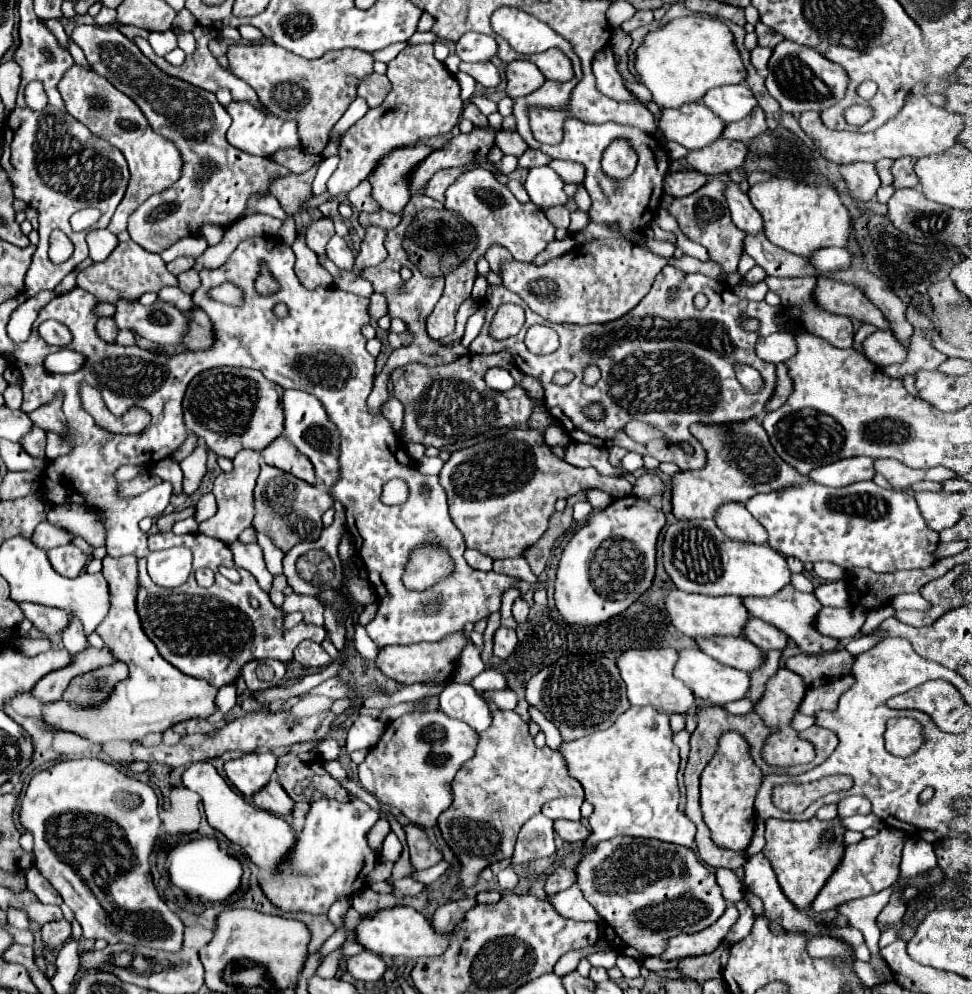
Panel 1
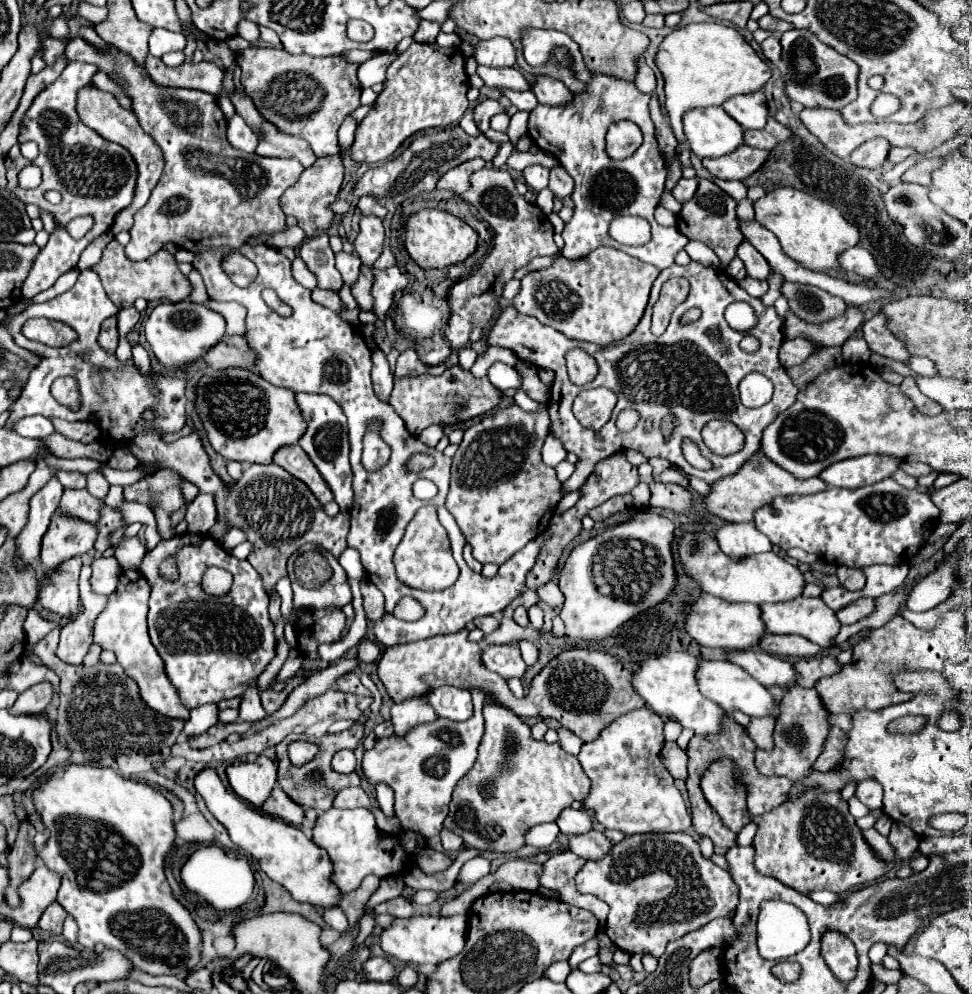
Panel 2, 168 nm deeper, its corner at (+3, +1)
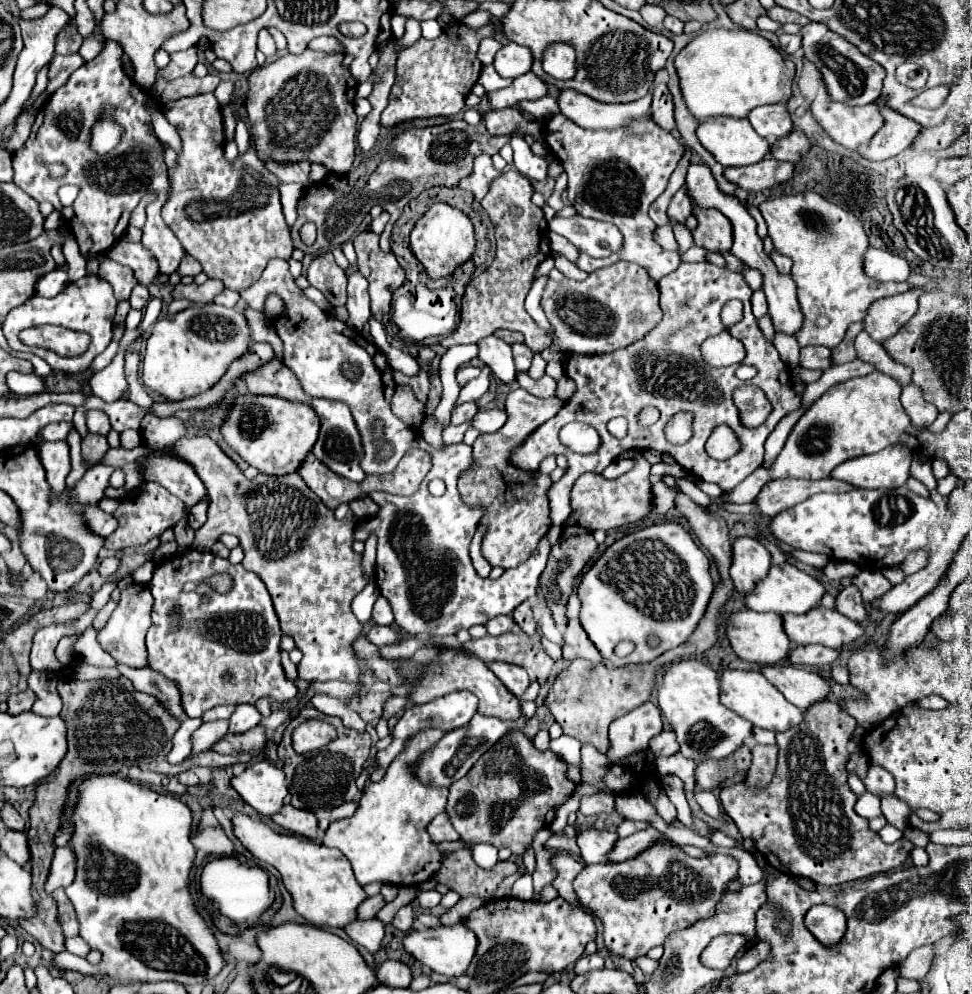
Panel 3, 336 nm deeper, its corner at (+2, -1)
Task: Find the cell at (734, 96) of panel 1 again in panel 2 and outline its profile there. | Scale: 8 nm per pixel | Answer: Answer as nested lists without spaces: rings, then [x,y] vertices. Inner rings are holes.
[[[762,91],[732,97],[722,107],[724,107],[724,111],[728,111],[728,115],[732,115],[736,121],[740,121],[740,125],[744,129],[762,129],[770,117],[766,97]]]

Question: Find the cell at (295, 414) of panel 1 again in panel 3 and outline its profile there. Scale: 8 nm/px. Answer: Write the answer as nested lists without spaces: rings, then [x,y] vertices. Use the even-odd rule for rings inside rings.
[[[311,399],[311,407],[321,419],[319,437],[317,437],[317,443],[315,443],[311,453],[325,467],[329,467],[333,473],[337,473],[337,475],[341,475],[341,477],[345,477],[349,481],[361,483],[365,479],[365,473],[359,467],[359,459],[363,455],[363,449],[361,449],[361,437],[357,433],[357,427],[353,423],[349,407],[345,403],[341,403],[341,401],[331,401],[331,399]]]

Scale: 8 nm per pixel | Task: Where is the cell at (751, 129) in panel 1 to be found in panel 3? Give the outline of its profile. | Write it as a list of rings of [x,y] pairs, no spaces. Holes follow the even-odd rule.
[[[793,129],[789,135],[785,135],[783,139],[777,139],[777,143],[771,145],[769,155],[779,161],[797,163],[807,149],[809,149],[809,139],[805,137],[805,133],[801,129]]]

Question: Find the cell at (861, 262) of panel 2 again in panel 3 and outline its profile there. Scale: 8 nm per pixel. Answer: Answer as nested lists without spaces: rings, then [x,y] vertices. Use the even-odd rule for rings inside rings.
[[[869,247],[863,259],[863,271],[877,281],[905,281],[911,273],[907,261],[883,249]]]

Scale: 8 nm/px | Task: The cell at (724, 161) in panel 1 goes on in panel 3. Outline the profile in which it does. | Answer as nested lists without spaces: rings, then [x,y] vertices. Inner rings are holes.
[[[765,157],[753,165],[725,167],[723,175],[727,181],[739,185],[745,191],[763,191],[787,181],[793,175],[793,163]]]

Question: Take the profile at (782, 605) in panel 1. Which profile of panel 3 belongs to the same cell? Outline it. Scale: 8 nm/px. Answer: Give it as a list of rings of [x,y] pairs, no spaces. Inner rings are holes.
[[[815,607],[805,615],[783,615],[783,629],[793,645],[819,643],[841,649],[863,635],[863,627],[835,609]]]

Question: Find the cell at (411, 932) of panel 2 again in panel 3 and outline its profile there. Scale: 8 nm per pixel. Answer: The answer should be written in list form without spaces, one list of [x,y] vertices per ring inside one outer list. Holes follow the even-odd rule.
[[[463,923],[437,925],[431,929],[413,929],[409,935],[403,937],[403,947],[409,955],[413,955],[421,965],[429,967],[431,971],[441,973],[445,977],[459,977],[465,973],[465,969],[469,967],[469,961],[475,955],[477,937]]]

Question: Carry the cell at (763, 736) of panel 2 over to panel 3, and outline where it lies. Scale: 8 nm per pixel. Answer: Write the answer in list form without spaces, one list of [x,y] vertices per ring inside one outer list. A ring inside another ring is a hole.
[[[755,745],[751,749],[753,753],[753,765],[747,773],[745,783],[755,787],[765,787],[775,773],[777,765],[777,747],[775,745]]]

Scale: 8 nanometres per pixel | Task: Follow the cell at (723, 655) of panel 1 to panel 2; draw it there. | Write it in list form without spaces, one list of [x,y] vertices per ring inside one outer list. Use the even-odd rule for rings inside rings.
[[[748,649],[748,651],[728,651],[728,659],[742,669],[746,669],[756,681],[764,687],[782,687],[784,691],[796,685],[798,671],[790,661],[784,661],[776,655],[770,655],[762,649]]]

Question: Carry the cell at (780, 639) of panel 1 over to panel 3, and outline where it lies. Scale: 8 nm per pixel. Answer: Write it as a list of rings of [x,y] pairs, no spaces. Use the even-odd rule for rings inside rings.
[[[799,645],[789,651],[787,661],[793,665],[805,665],[805,667],[827,667],[837,659],[839,651],[829,649],[823,645]]]

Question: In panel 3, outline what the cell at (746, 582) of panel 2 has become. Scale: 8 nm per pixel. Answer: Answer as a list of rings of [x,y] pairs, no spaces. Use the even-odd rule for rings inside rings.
[[[781,563],[781,565],[773,565],[769,569],[769,573],[757,581],[757,585],[743,595],[743,601],[745,601],[745,607],[753,609],[753,611],[771,611],[771,613],[807,613],[809,609],[817,607],[821,597],[825,593],[825,587],[809,577],[805,571],[797,569],[795,565],[791,563]]]

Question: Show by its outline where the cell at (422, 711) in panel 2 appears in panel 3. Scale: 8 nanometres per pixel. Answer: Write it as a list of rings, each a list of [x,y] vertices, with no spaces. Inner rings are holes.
[[[423,729],[405,741],[403,751],[391,761],[385,777],[379,783],[371,783],[363,793],[363,799],[349,819],[333,821],[325,835],[325,847],[337,847],[351,863],[357,883],[367,885],[373,881],[391,885],[419,885],[439,871],[447,853],[437,851],[427,833],[431,819],[445,809],[447,787],[425,787],[409,771],[409,763],[433,747],[441,737],[441,729]]]

